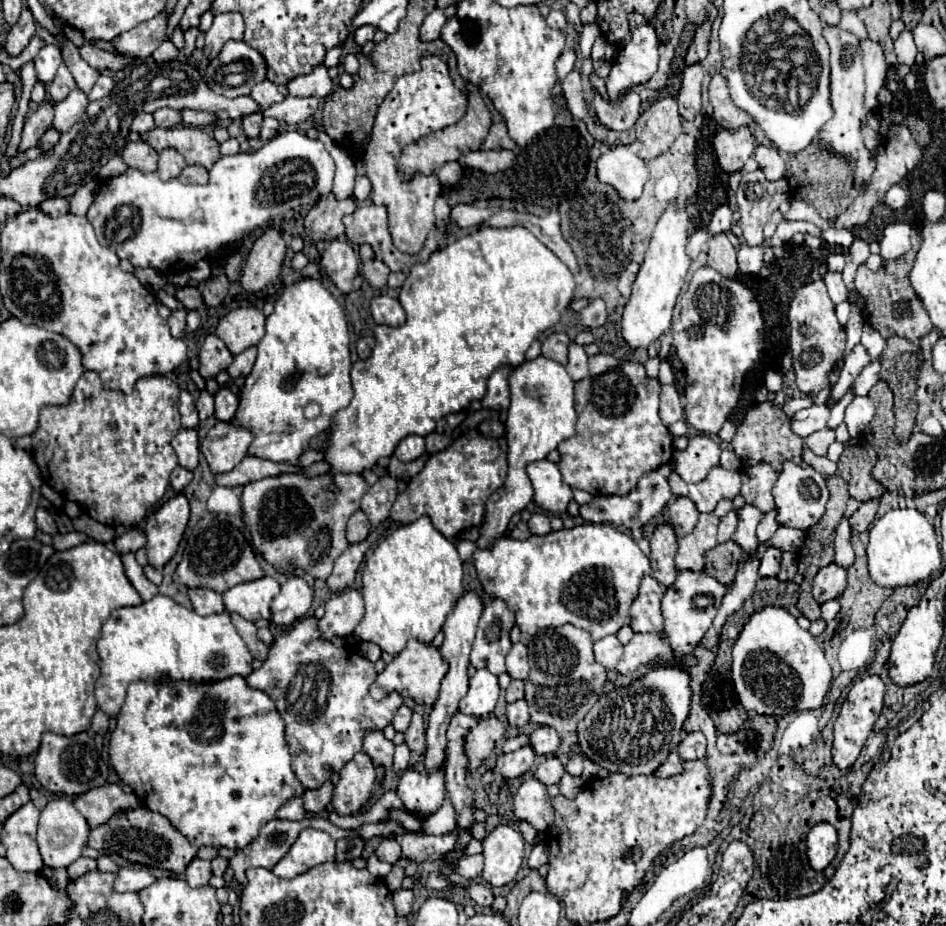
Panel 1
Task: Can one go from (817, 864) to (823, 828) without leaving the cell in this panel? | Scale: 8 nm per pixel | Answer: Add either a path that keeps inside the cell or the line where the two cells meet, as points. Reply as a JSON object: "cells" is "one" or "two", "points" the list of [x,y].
{"cells":"one","points":[[816,842]]}

